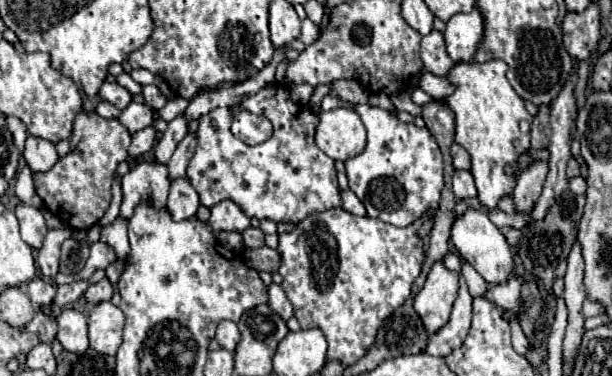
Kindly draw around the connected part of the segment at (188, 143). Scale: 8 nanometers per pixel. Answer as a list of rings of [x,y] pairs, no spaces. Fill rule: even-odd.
[[[189,133],[185,135],[185,139],[177,145],[167,169],[169,169],[169,179],[173,181],[173,177],[185,177],[185,171],[187,171],[187,165],[195,153],[195,145],[197,145],[197,137],[195,133]]]

